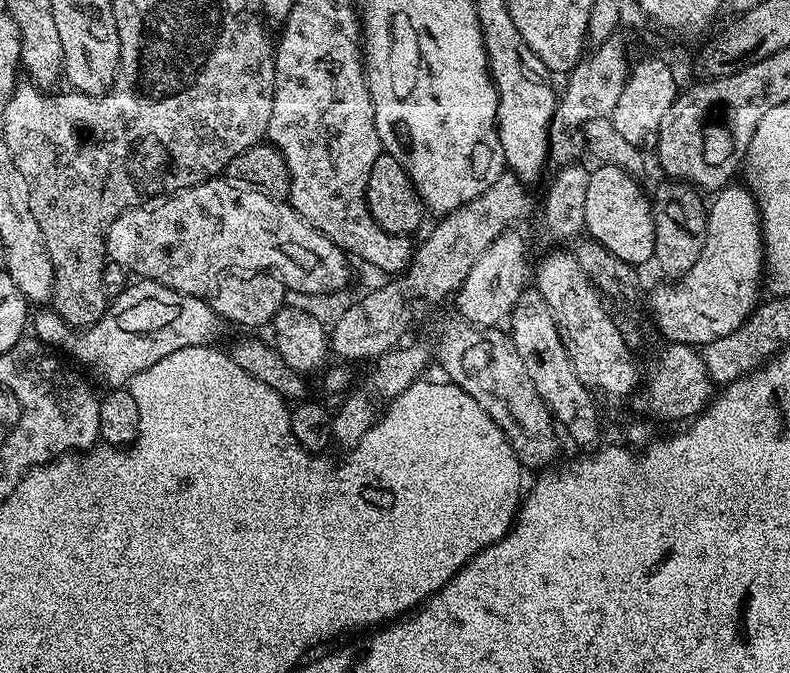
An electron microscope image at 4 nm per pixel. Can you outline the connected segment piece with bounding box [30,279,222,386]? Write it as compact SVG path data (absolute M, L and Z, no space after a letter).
M137 279L132 283L114 297L102 318L89 328L71 328L55 310L37 316L35 313L30 324L31 331L36 331L35 339L53 349L61 348L56 349L61 353L69 352L108 386L131 385L135 376L142 374L142 370L152 370L154 362L162 362L166 354L190 346L208 346L215 341L212 339L219 334L222 321L207 299L182 294L157 280Z

